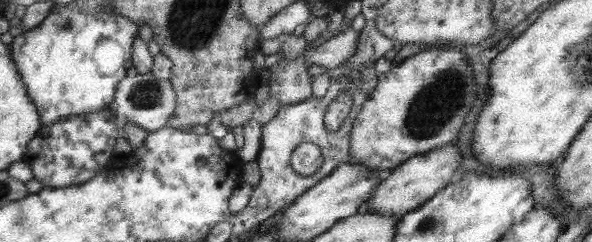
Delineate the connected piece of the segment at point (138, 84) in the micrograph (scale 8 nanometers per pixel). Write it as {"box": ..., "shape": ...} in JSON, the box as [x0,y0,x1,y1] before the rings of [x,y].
{"box":[108,72,176,133],"shape":[[[150,72],[128,76],[119,81],[115,96],[108,108],[115,114],[115,126],[118,133],[126,123],[137,124],[146,132],[166,127],[168,119],[174,114],[176,93],[168,79],[159,79]]]}

